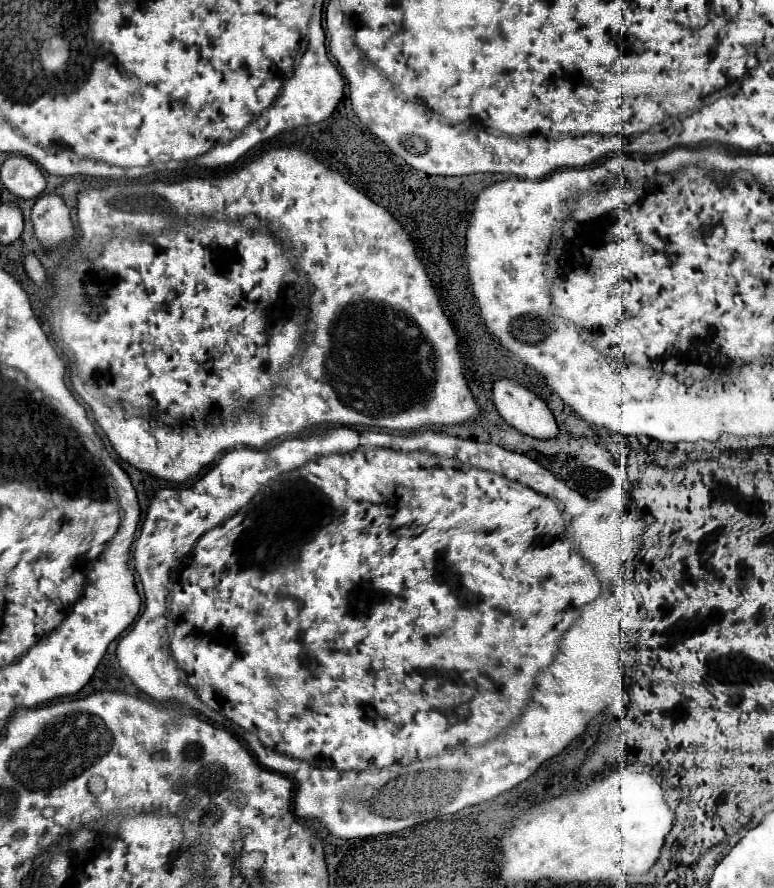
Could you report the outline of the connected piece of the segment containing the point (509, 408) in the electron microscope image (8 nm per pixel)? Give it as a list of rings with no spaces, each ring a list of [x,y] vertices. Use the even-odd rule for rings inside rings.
[[[497,380],[493,384],[493,404],[501,418],[517,432],[539,440],[549,440],[559,434],[547,404],[513,380]]]

